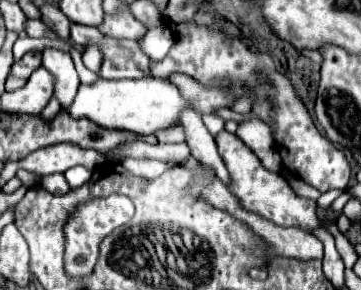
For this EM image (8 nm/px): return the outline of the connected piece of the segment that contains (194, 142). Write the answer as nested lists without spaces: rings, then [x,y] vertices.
[[[185,111],[181,115],[183,119],[183,125],[185,125],[185,133],[187,133],[187,145],[191,147],[191,155],[203,163],[203,165],[211,165],[215,171],[217,171],[217,177],[229,185],[231,177],[229,177],[229,171],[225,167],[225,163],[221,161],[219,153],[217,153],[217,147],[215,147],[215,139],[211,137],[211,133],[205,129],[203,121],[199,119],[197,113],[193,111]]]

